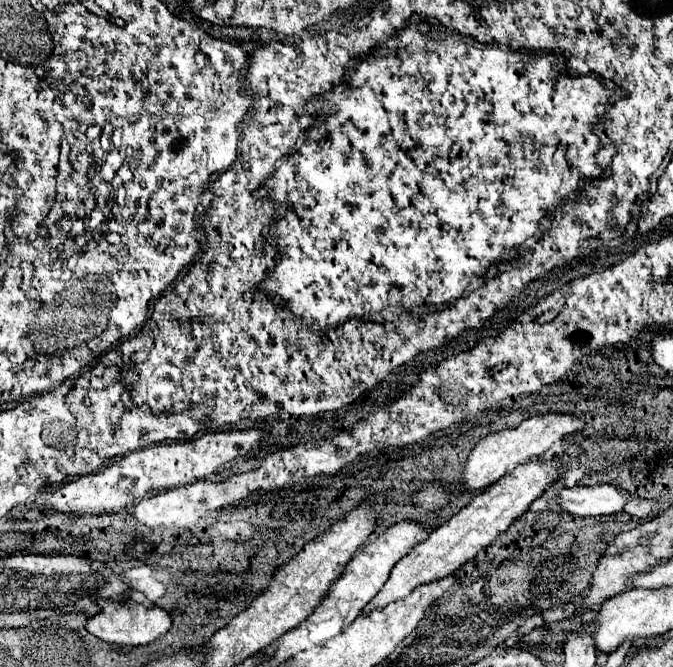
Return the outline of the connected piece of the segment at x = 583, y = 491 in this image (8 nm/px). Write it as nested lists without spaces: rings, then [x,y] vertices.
[[[596,485],[596,487],[572,487],[562,489],[558,495],[560,505],[574,515],[580,517],[600,517],[622,513],[628,499],[634,497],[628,491],[618,491],[612,485]]]

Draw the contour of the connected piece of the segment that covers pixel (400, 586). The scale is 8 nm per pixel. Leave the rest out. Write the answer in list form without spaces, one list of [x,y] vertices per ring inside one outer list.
[[[532,461],[532,463],[524,463],[520,467],[516,467],[514,473],[504,475],[504,479],[500,479],[500,483],[484,489],[480,495],[476,495],[464,509],[460,509],[460,513],[456,513],[454,517],[450,517],[448,521],[444,521],[440,527],[436,527],[426,541],[418,543],[410,555],[404,555],[392,569],[386,585],[376,593],[376,597],[362,609],[362,615],[372,613],[378,607],[384,607],[392,601],[404,599],[406,595],[410,595],[418,585],[422,583],[432,583],[432,581],[440,581],[446,575],[454,573],[456,569],[460,569],[464,563],[468,563],[470,559],[476,557],[476,553],[480,549],[486,549],[498,533],[506,531],[508,525],[520,517],[522,513],[528,511],[530,503],[534,499],[538,499],[542,495],[542,491],[558,477],[556,465],[554,463],[540,463],[540,461]]]

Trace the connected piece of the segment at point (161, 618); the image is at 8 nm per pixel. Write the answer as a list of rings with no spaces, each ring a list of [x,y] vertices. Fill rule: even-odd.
[[[132,601],[128,603],[128,607],[120,607],[118,603],[100,603],[102,611],[98,615],[94,615],[88,623],[86,623],[86,629],[96,635],[98,639],[106,641],[106,643],[112,643],[112,645],[118,645],[118,647],[140,647],[140,645],[148,645],[152,641],[156,641],[160,635],[168,633],[170,627],[172,627],[172,619],[170,615],[160,609],[160,607],[152,607],[152,609],[146,609],[144,605]]]

